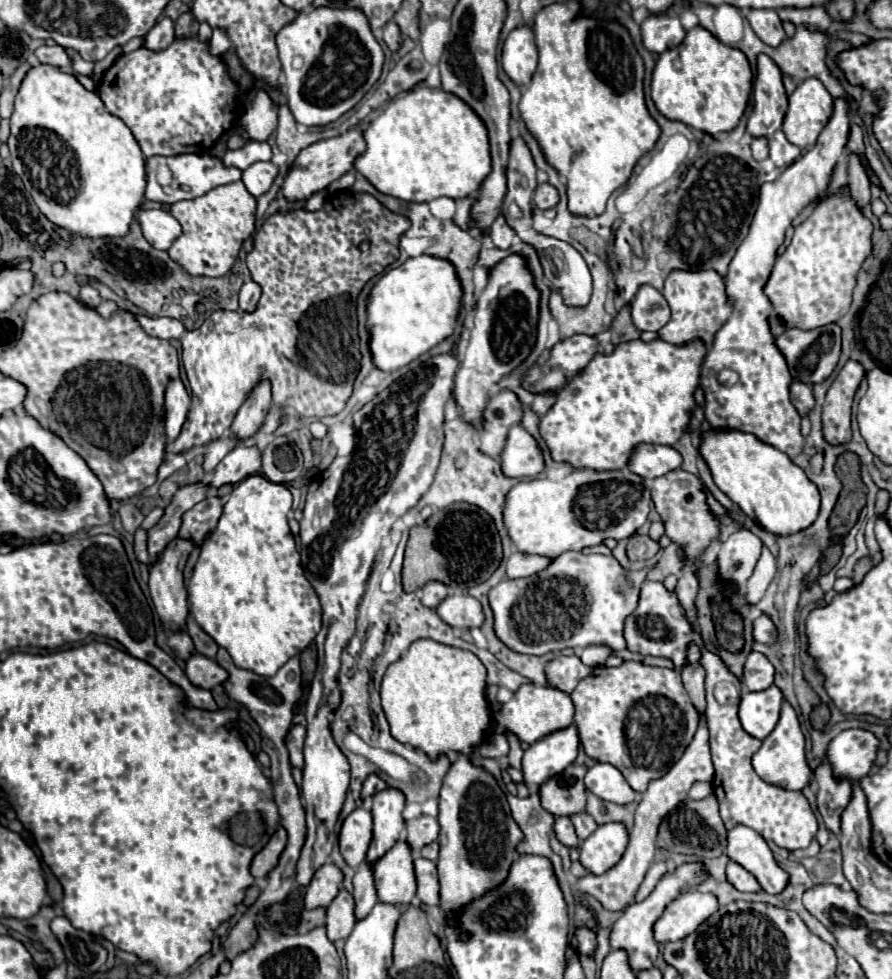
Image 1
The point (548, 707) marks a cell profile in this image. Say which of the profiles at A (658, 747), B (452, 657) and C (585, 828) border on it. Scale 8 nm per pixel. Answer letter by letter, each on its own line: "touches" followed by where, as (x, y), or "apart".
A: touches (574, 707)
B: touches (492, 723)
C: apart

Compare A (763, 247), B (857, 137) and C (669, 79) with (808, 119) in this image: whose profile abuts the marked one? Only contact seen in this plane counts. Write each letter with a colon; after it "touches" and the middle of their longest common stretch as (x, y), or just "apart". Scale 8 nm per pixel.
A: touches (824, 127)
B: apart
C: apart

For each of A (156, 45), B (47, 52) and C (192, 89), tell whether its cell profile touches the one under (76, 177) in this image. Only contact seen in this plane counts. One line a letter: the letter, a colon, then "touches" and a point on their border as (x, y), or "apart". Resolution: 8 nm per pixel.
A: apart
B: touches (54, 65)
C: touches (123, 121)

